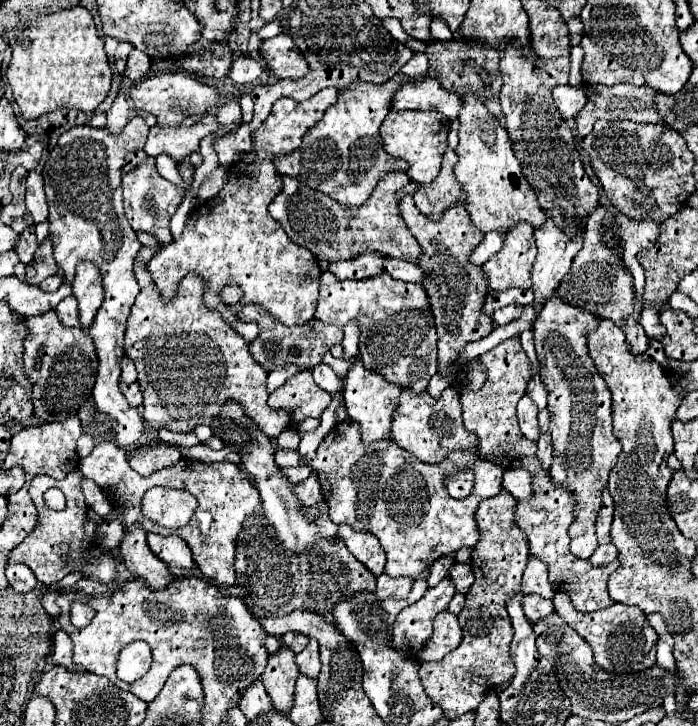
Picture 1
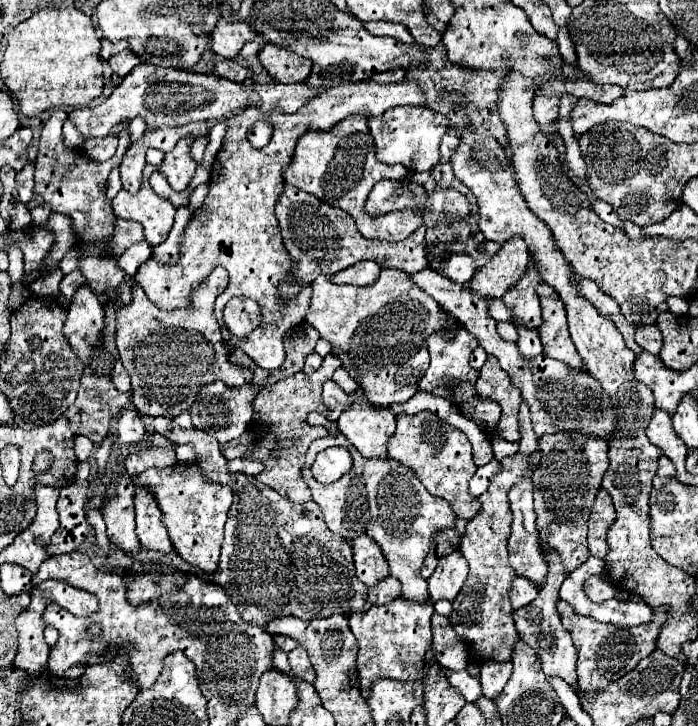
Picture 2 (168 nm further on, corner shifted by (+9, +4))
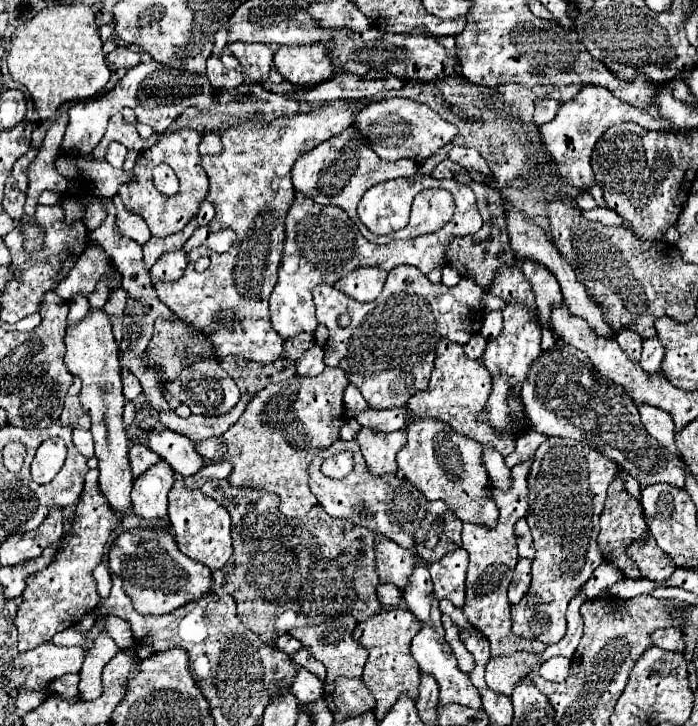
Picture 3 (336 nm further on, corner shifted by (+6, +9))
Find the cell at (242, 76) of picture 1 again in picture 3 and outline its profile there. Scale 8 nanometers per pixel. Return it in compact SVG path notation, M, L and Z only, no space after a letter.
M216 55L208 59L206 75L214 89L236 89L238 85L242 85L242 73L238 69L224 69L220 57Z

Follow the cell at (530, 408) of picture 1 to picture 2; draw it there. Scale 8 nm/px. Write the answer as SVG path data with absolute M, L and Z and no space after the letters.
M521 402L519 406L519 430L521 430L519 452L515 456L499 460L501 470L491 480L487 492L479 496L481 502L479 516L467 522L465 536L461 538L461 552L469 564L469 578L461 588L461 592L457 594L457 598L453 600L453 614L449 616L449 620L455 628L455 634L461 636L465 644L471 644L471 662L479 664L483 664L485 660L509 662L511 648L519 636L513 624L513 606L509 600L509 588L511 582L515 580L515 572L507 562L507 540L513 522L507 492L519 478L529 474L527 456L537 450L537 436L531 426L527 402Z

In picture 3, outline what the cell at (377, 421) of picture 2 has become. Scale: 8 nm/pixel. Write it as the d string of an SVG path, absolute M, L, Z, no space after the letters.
M360 429L358 433L358 443L364 455L364 461L370 469L372 475L382 477L386 473L396 473L396 453L406 445L406 435L404 431L394 431L394 433L376 433L370 429Z

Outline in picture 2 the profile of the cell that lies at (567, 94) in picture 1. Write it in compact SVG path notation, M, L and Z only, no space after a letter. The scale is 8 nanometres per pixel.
M537 94L533 100L533 112L535 112L535 120L539 122L539 126L547 126L557 118L557 110L559 110L559 98L557 96L543 96Z

